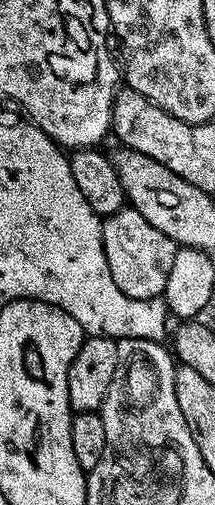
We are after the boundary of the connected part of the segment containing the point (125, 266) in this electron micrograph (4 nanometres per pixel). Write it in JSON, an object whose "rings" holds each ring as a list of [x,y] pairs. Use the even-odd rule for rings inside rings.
{"rings":[[[133,207],[105,218],[102,231],[105,262],[112,271],[116,287],[120,287],[124,295],[137,301],[165,298],[168,275],[172,275],[172,263],[179,246],[168,239],[168,235],[156,231],[156,227],[152,227],[152,223],[148,223],[148,219],[144,219],[144,215],[140,215],[140,211]]]}

